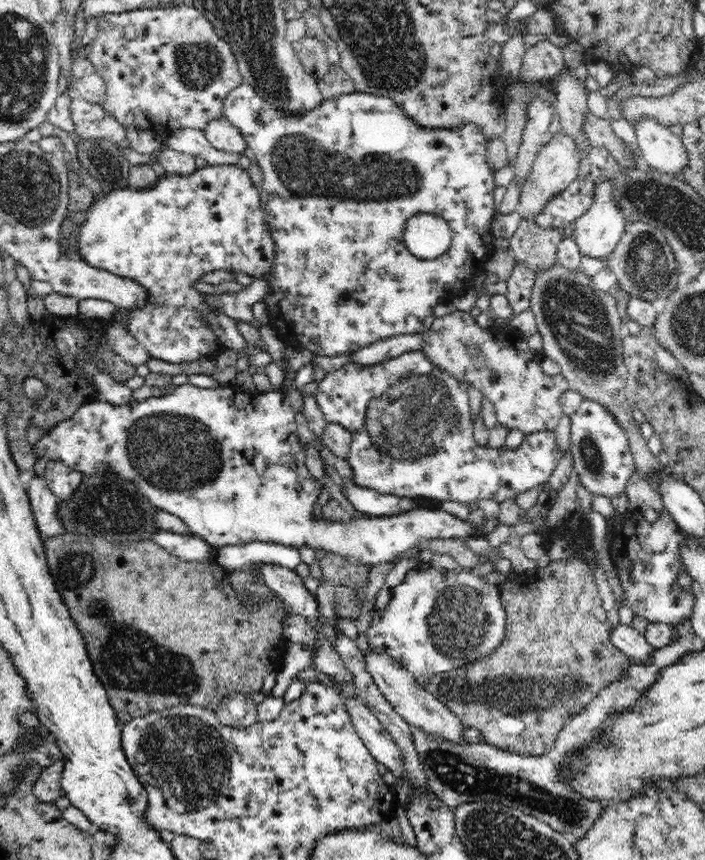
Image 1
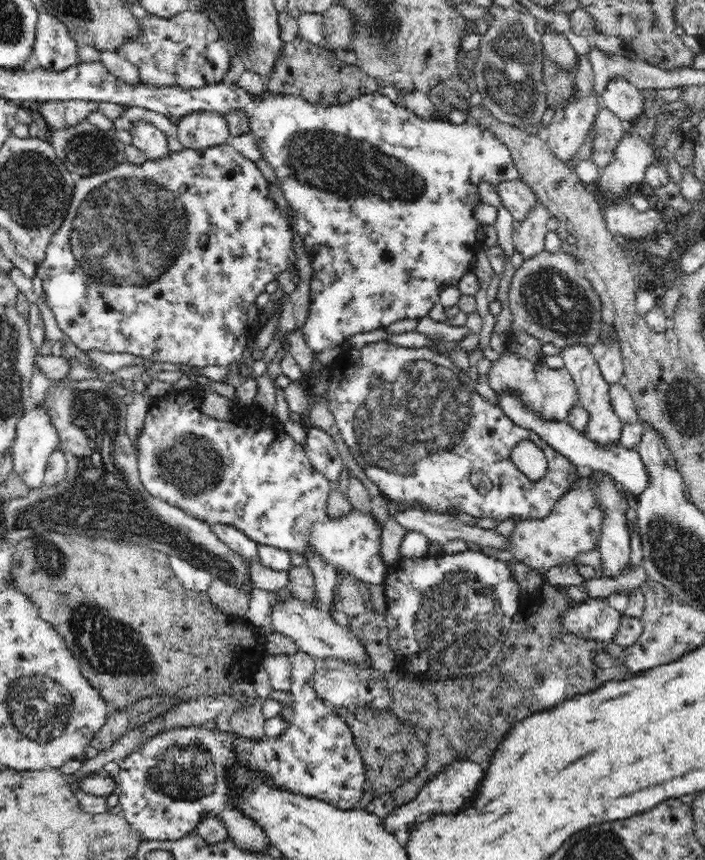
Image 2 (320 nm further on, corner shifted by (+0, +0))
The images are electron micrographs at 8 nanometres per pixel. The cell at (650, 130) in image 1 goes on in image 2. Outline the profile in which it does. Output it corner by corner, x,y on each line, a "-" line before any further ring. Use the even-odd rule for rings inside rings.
624,79
609,80
600,99
603,108
610,110
626,124
638,124
645,115
646,104
641,90

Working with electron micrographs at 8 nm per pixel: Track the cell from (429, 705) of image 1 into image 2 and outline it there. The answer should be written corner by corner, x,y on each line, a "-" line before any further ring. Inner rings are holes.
286,598
278,602
269,616
269,624
274,632
281,632
283,636
290,638
300,651
316,658
340,658
358,667
376,669
369,664
368,653
358,638
352,636
349,628
337,624
329,612
317,608
314,602
300,601
296,598

